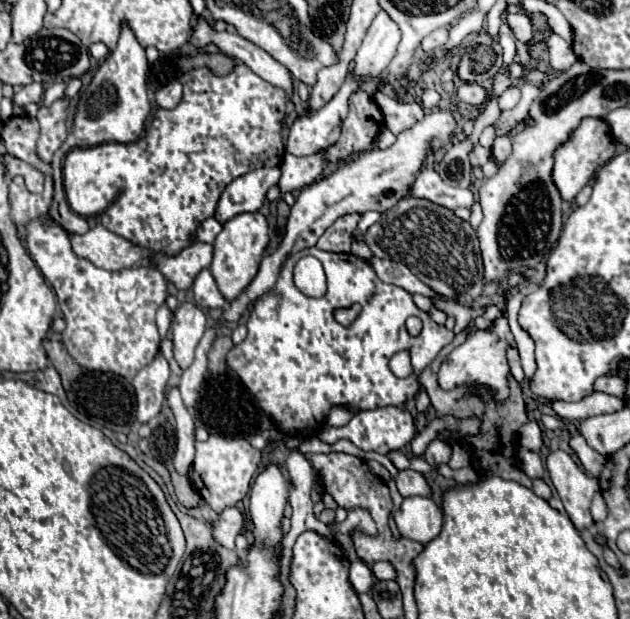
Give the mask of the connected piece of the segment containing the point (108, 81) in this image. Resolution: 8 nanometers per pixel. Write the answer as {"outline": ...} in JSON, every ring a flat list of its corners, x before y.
{"outline":[[121,22,121,36,117,48,105,58,105,62,99,66,97,74,93,76,89,88,81,94,79,106,77,106,77,116,75,116,75,128,63,142,61,150,53,154,53,180,55,180,55,198,53,198,53,208,51,216,59,222,61,228,65,228,71,234,85,234,89,230,89,224,83,216,75,214,71,206,67,204,67,196,63,190,63,160,65,154,73,148,89,148,89,146,99,146,105,142,135,142,143,128,145,120,151,114,151,104,147,98,147,58,143,46,137,42,133,30,129,28,127,22]]}

